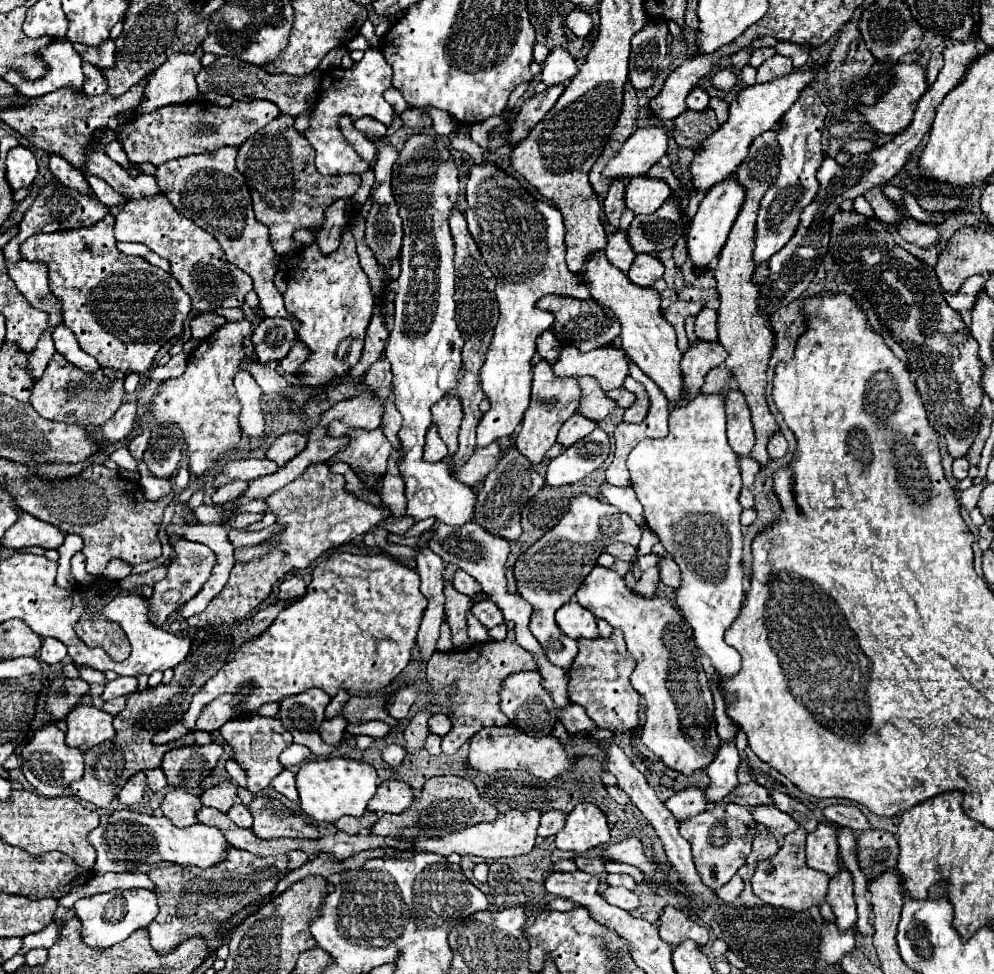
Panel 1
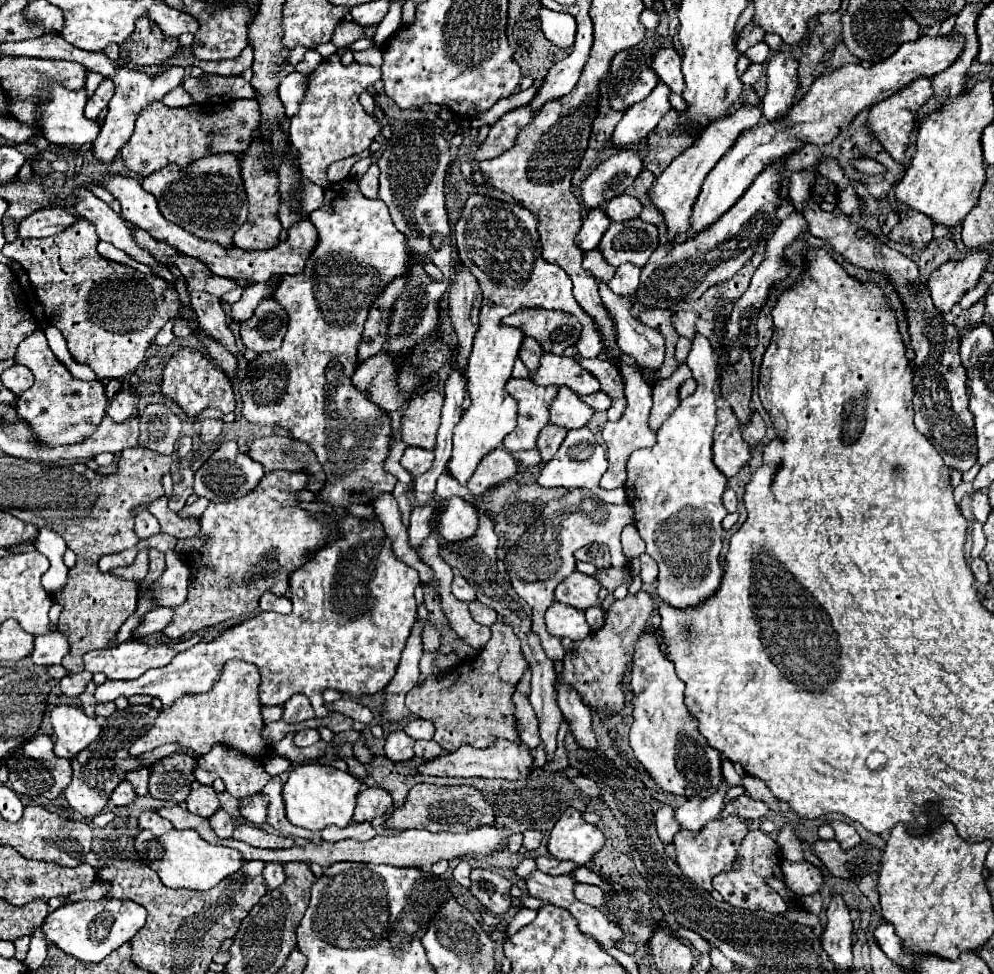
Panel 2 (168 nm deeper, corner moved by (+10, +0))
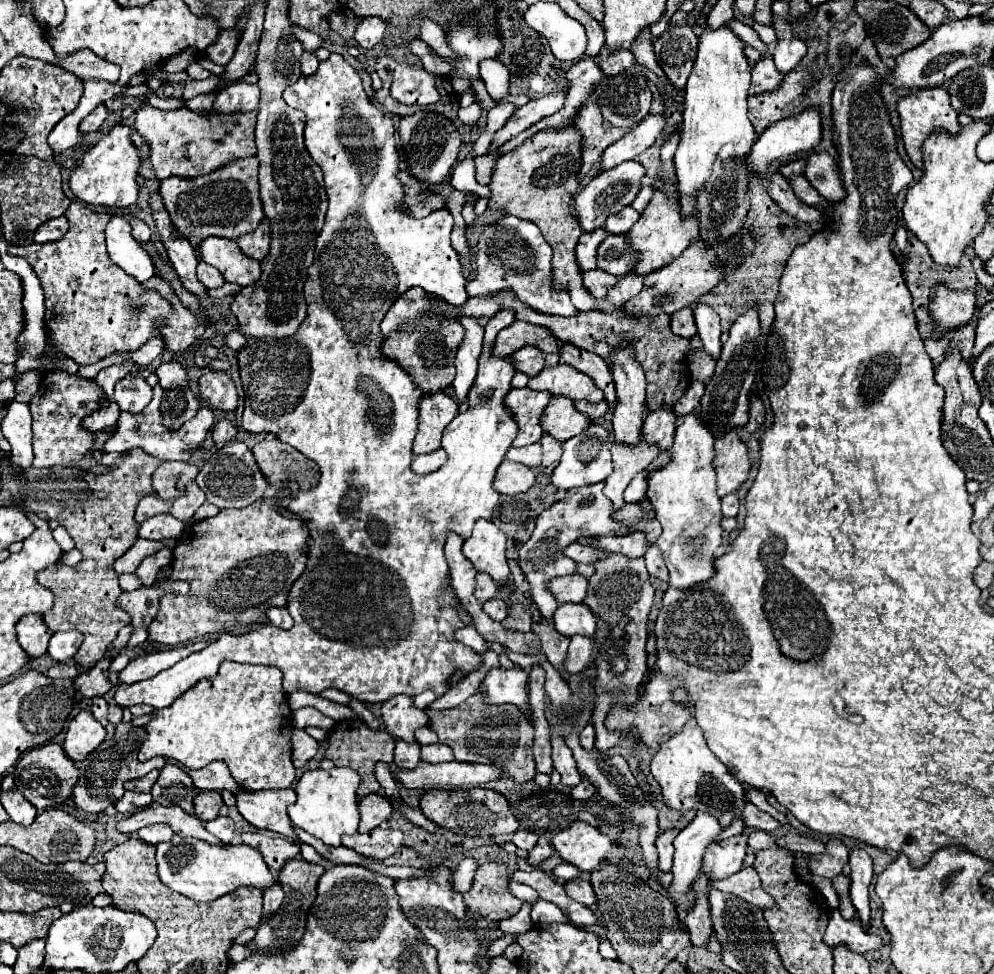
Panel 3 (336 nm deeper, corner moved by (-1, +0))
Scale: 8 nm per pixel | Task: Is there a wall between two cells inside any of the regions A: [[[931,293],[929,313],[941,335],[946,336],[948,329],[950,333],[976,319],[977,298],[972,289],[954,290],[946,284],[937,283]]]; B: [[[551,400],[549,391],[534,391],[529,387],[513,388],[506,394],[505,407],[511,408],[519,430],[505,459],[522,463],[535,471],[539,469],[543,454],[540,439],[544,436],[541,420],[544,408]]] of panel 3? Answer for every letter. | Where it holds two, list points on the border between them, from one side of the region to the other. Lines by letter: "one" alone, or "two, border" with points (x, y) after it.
A: one
B: two, border (539, 442), (536, 441), (521, 447), (512, 446)

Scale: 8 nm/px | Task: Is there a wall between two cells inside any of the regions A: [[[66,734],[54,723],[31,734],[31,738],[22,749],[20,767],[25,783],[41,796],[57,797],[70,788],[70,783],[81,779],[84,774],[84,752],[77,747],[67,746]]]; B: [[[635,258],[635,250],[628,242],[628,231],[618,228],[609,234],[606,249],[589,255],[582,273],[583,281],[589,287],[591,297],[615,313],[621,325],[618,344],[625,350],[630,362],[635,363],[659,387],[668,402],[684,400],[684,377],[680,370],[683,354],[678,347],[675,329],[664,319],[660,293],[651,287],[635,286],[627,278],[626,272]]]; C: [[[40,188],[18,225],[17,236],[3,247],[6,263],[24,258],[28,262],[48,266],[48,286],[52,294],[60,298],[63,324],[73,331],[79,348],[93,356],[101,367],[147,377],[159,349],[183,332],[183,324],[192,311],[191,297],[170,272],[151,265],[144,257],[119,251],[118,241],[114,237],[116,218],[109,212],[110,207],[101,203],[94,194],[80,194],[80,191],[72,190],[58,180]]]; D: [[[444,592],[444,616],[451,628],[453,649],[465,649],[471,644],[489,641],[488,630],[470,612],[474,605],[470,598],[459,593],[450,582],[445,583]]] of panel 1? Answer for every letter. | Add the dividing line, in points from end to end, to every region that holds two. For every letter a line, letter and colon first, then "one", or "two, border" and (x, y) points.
A: one
B: two, border (604, 250), (603, 253), (607, 260), (625, 272)
C: two, border (109, 213), (105, 214), (97, 222), (81, 228), (35, 233), (19, 246), (20, 257)
D: two, border (469, 611), (466, 614), (467, 636), (472, 643)

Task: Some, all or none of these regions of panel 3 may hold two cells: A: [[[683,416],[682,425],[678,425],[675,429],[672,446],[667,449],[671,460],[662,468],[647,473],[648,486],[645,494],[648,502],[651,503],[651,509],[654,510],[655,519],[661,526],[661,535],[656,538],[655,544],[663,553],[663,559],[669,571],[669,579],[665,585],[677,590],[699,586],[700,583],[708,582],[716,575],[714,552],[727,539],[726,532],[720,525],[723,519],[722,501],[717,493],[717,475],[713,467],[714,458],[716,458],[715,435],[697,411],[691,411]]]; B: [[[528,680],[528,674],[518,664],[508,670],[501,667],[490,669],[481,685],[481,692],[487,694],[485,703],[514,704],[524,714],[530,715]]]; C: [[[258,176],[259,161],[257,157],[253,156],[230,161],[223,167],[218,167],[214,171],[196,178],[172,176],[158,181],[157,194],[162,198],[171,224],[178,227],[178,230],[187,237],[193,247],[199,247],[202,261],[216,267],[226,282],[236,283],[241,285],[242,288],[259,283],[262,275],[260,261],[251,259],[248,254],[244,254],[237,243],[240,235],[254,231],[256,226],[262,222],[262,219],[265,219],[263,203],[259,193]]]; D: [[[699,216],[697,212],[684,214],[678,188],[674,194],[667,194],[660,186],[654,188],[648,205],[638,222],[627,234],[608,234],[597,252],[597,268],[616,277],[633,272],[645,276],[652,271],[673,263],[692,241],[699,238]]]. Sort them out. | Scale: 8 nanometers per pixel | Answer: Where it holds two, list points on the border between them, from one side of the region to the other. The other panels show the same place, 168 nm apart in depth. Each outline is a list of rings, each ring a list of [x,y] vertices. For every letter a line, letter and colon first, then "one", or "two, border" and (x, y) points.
A: one
B: one
C: two, border (236, 240), (224, 236), (210, 235), (203, 238), (197, 246)
D: two, border (627, 234), (626, 238), (637, 256), (633, 271)

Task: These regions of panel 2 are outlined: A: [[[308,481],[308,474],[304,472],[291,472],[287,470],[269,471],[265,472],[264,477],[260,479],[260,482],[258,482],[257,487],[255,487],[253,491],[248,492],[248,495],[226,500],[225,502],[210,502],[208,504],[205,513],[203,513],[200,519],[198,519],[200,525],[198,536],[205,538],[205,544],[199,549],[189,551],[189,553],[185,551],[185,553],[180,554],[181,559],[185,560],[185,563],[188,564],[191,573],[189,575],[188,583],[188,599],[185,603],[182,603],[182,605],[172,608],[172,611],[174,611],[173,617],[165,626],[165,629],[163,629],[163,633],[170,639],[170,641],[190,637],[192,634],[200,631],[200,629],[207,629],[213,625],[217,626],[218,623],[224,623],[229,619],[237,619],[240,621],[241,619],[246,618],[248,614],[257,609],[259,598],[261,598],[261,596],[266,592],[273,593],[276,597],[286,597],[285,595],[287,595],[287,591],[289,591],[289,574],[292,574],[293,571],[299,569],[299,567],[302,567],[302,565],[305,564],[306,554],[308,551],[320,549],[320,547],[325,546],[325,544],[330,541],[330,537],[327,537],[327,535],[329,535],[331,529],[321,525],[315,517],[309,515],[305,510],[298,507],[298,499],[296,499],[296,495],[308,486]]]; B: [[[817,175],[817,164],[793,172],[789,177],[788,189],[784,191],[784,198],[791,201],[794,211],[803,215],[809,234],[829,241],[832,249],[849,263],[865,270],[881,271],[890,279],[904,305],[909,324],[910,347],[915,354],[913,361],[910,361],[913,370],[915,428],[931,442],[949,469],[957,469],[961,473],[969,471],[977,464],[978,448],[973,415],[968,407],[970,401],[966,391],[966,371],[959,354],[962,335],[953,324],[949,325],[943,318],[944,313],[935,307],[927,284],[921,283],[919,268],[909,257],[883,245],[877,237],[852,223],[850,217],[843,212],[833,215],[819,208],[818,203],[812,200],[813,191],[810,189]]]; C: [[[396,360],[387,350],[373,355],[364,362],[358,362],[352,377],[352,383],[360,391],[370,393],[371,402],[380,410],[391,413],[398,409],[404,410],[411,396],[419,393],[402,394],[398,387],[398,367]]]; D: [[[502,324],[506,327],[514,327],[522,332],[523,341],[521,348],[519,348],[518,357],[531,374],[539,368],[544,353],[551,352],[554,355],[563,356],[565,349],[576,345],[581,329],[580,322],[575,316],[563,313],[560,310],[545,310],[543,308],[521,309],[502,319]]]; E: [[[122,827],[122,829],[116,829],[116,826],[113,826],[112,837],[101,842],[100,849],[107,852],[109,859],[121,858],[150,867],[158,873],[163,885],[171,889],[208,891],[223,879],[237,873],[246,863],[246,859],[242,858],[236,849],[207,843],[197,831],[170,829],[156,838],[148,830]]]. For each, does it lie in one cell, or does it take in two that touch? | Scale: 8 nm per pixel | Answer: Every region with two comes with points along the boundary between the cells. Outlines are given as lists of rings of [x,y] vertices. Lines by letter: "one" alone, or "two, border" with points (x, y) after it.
A: one
B: one
C: one
D: two, border (523, 337), (529, 336), (534, 338), (544, 352)
E: one

